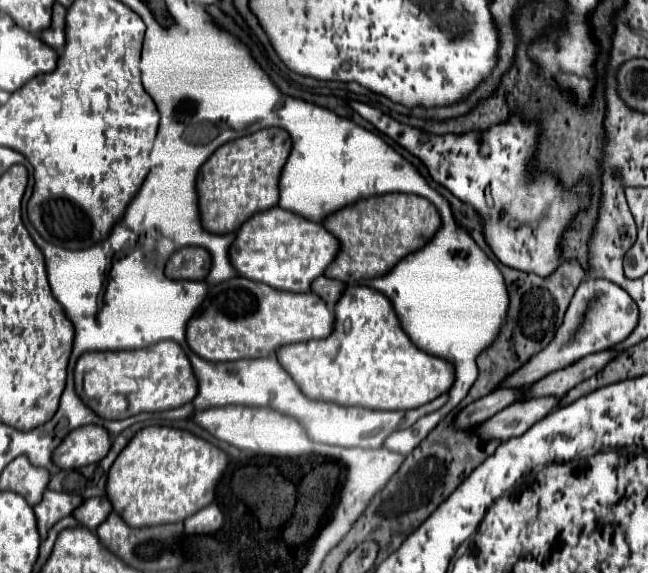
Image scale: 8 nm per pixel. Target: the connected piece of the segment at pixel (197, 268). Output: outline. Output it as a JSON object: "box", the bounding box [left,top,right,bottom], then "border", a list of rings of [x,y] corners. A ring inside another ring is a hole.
{"box":[164,247,210,281],"border":[[[182,247],[172,253],[164,273],[170,279],[192,279],[202,281],[210,271],[210,253],[202,247]]]}

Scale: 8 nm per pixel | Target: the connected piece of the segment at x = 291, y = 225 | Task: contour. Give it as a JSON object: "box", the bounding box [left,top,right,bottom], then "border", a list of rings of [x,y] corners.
{"box":[230,207,338,293],"border":[[[282,207],[256,213],[236,233],[230,247],[230,263],[240,277],[266,283],[280,291],[306,293],[310,283],[324,273],[326,265],[336,257],[338,241],[322,227]]]}

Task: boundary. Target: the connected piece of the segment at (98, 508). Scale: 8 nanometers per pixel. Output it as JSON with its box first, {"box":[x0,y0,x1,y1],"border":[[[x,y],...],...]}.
{"box":[72,497,112,531],"border":[[[90,497],[72,511],[72,517],[76,517],[80,525],[94,531],[108,517],[110,511],[112,511],[112,505],[106,497]]]}

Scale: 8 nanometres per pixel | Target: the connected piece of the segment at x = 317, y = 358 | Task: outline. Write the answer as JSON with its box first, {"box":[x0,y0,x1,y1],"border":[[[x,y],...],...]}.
{"box":[276,285,452,411],"border":[[[356,285],[354,299],[352,289],[346,287],[334,307],[334,317],[334,329],[326,339],[292,343],[276,351],[280,365],[312,401],[404,411],[420,407],[452,387],[452,365],[414,347],[382,293]]]}

